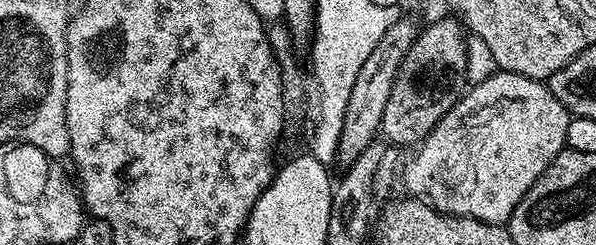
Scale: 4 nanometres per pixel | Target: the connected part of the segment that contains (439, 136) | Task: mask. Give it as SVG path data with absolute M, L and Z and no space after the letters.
M499 70L474 83L455 107L418 143L414 151L416 154L403 170L403 186L407 189L404 191L430 202L442 214L476 218L494 226L506 224L521 196L529 192L541 172L545 172L545 168L549 168L552 160L567 146L571 120L572 115L568 114L561 100L553 96L546 81Z

